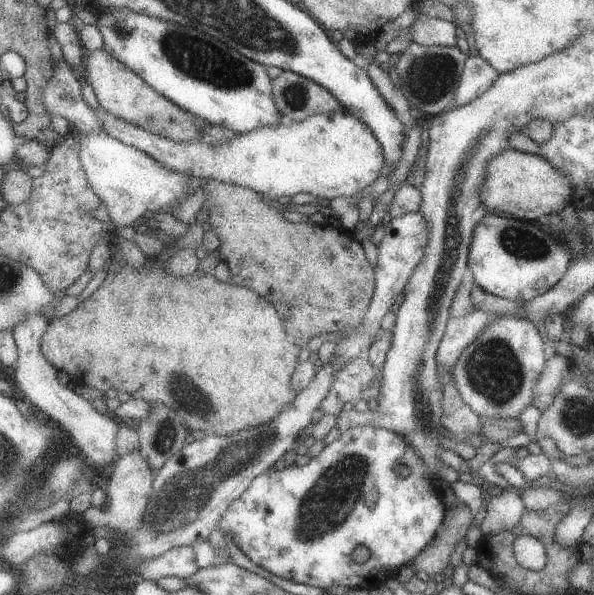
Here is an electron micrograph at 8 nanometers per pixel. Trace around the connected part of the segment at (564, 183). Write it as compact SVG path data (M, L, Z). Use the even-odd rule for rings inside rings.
M506 149L488 161L485 173L487 180L483 183L481 193L488 212L534 222L542 221L547 214L561 212L566 206L573 206L569 178L540 155Z

